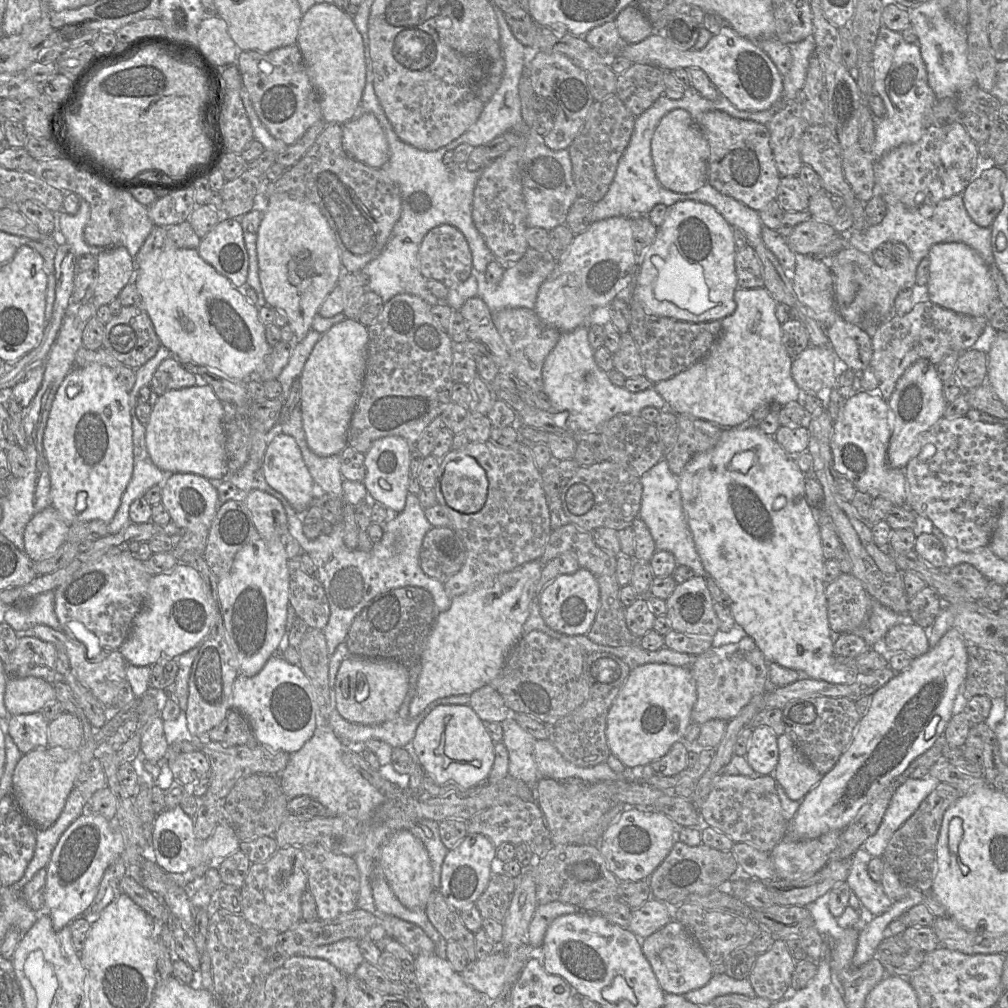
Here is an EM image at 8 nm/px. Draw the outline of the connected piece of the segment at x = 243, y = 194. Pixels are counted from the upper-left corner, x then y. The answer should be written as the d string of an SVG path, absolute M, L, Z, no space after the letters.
M244 170L236 178L226 181L220 190L224 213L233 219L239 219L256 208L265 211L268 201L264 190L270 181L265 176L255 176Z

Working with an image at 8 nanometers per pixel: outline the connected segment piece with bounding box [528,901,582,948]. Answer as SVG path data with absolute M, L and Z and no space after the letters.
M559 901L538 905L528 928L528 942L533 948L542 947L545 933L552 921L559 916L578 911L582 910Z

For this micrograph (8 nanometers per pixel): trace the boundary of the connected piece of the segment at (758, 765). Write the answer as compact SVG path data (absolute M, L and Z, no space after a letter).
M769 726L753 729L745 757L759 775L773 775L779 759L778 736Z

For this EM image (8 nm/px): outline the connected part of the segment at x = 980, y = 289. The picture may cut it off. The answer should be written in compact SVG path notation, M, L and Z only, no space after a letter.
M962 242L938 243L928 253L928 299L945 309L973 317L989 316L999 304L996 284L980 255Z

